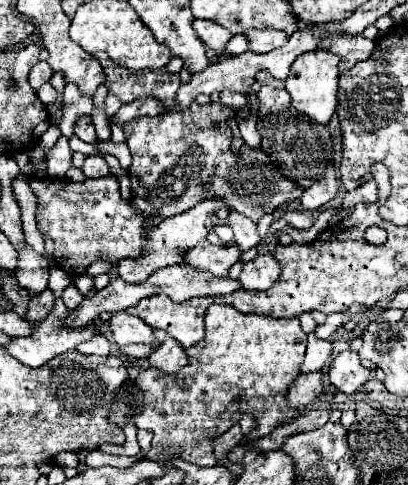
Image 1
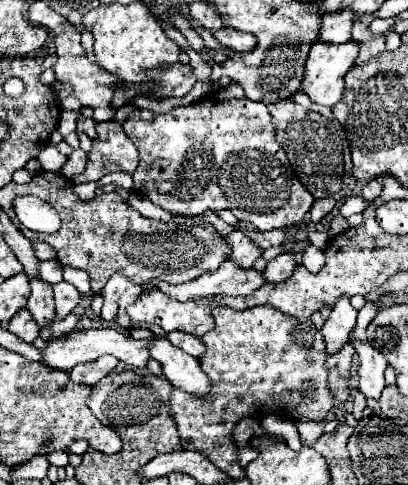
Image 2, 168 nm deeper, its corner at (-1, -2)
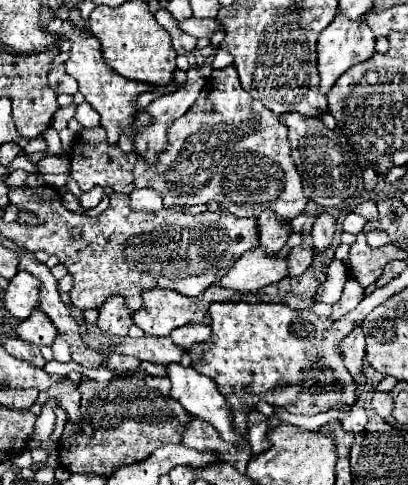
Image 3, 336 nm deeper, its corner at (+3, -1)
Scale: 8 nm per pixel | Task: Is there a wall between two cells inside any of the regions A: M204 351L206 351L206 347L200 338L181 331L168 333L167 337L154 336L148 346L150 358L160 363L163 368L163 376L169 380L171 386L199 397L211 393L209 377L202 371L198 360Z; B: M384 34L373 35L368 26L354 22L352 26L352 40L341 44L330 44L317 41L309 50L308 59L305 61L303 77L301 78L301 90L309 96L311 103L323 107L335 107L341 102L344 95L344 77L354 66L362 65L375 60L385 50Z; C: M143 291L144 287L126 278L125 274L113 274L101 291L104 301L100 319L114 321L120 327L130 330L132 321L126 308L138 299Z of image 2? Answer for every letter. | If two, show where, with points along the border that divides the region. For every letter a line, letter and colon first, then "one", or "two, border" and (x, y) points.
A: two, border (166, 338), (174, 345), (197, 358)
B: two, border (352, 41), (357, 44), (358, 49), (353, 62), (354, 65)
C: one

